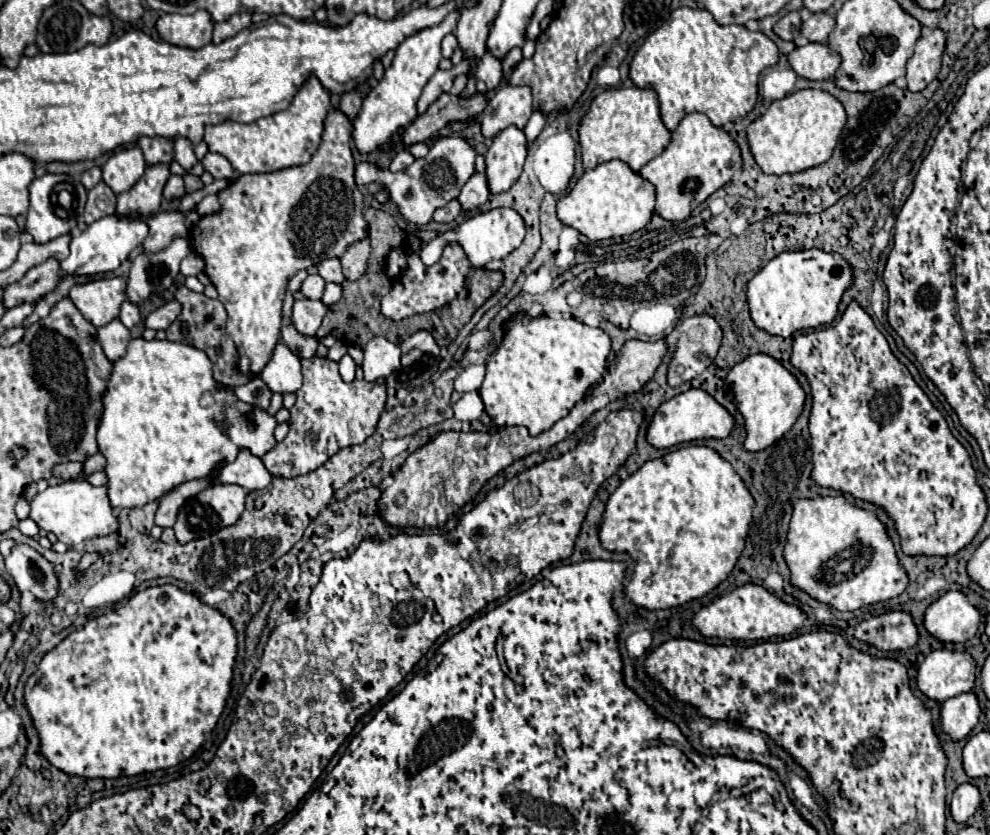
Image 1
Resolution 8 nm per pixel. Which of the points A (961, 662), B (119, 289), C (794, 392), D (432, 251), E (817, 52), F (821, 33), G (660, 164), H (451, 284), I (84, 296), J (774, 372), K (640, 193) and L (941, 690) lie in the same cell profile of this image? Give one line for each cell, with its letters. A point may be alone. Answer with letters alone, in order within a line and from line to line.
A L
B I
C J
D
E
F
G
H
K

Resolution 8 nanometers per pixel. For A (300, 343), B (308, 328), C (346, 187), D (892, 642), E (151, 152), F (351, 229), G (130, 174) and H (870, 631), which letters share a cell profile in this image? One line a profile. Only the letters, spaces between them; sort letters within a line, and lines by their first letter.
A
B
C F
D H
E
G

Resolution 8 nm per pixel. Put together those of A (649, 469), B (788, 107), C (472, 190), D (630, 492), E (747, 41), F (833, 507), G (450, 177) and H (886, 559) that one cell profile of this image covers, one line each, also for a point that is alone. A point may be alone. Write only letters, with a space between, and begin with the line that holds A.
A D
B
C
E
F H
G

